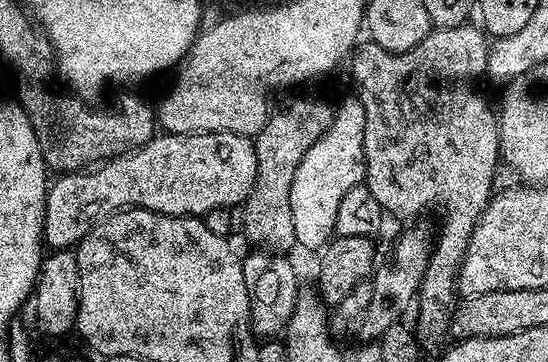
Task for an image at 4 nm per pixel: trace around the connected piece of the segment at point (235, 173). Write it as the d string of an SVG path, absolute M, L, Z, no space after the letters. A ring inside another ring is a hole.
M168 133L152 137L148 145L141 146L140 149L131 149L121 157L112 157L110 161L104 161L98 167L90 171L64 173L56 176L50 182L47 190L47 210L43 220L43 240L48 250L71 249L78 246L86 233L91 232L104 217L110 217L113 213L118 213L124 209L148 209L154 213L164 213L174 217L185 217L188 215L206 215L213 209L225 209L228 207L242 206L251 193L253 183L257 179L257 151L252 138L242 137L240 133Z

